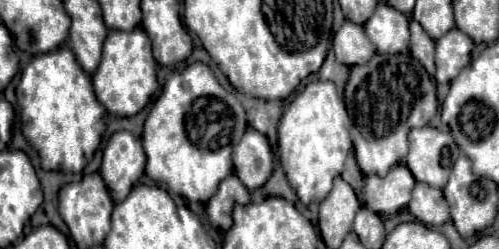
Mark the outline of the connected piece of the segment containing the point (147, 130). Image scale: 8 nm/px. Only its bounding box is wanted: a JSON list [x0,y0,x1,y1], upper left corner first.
[142,62,244,202]

